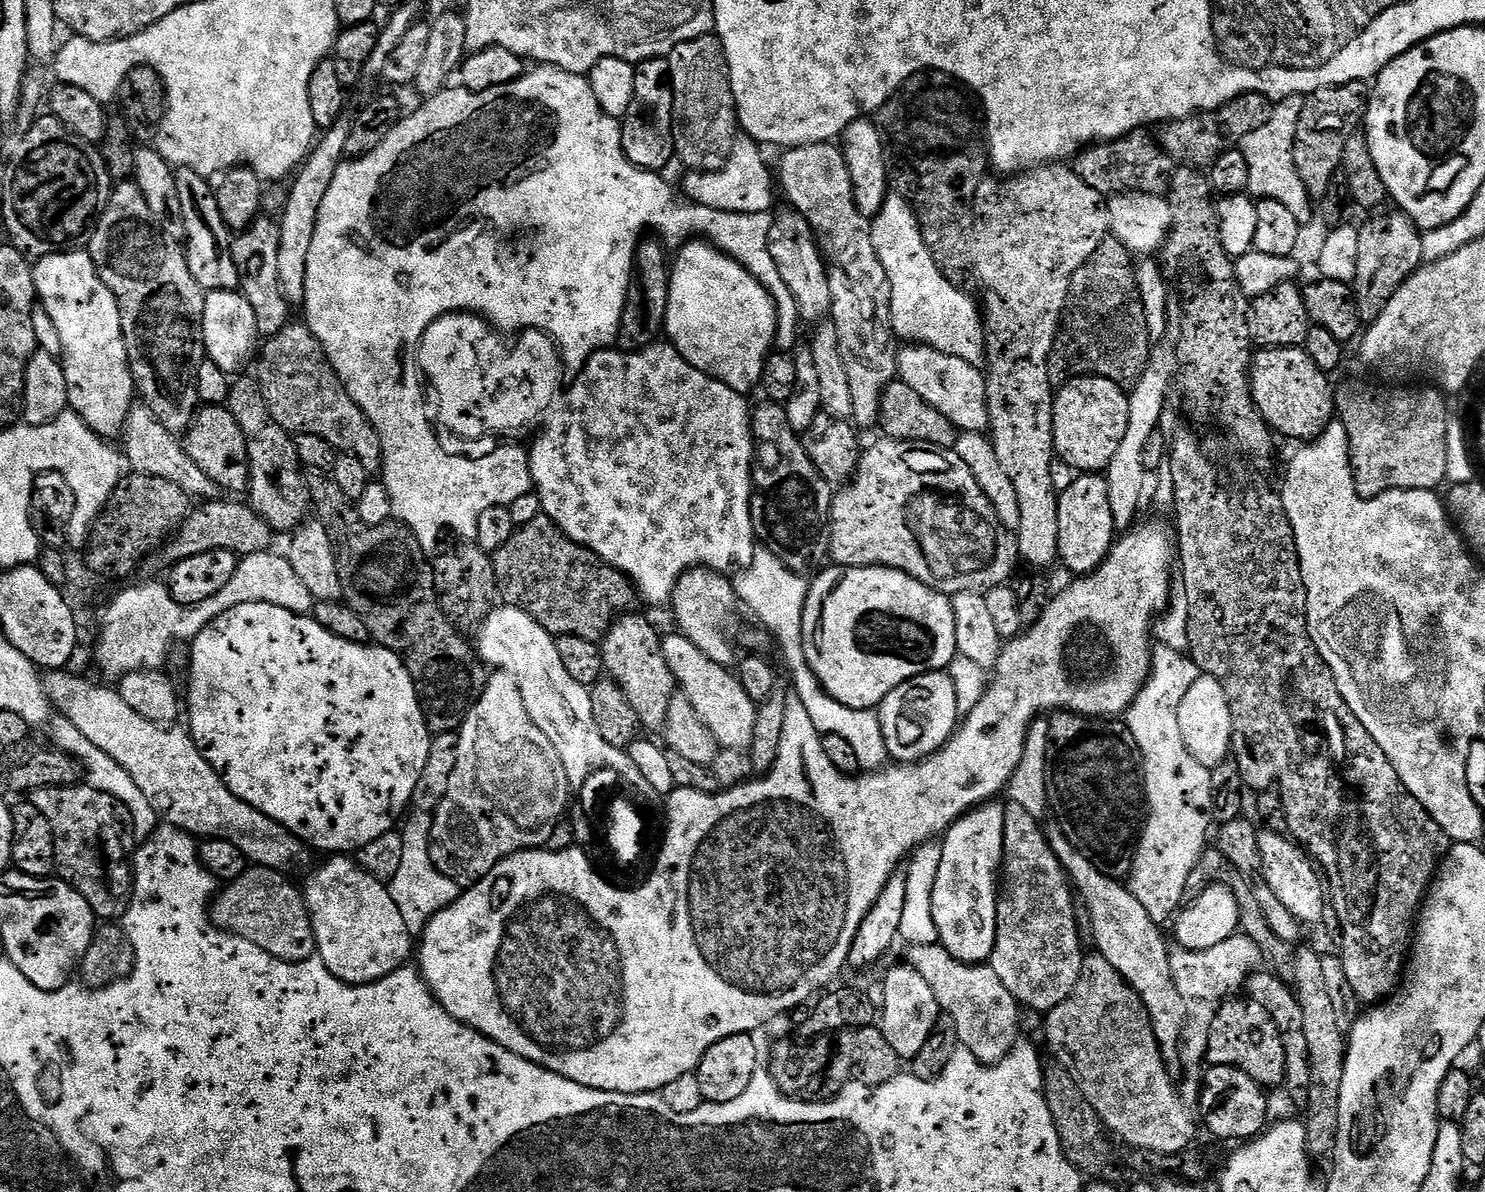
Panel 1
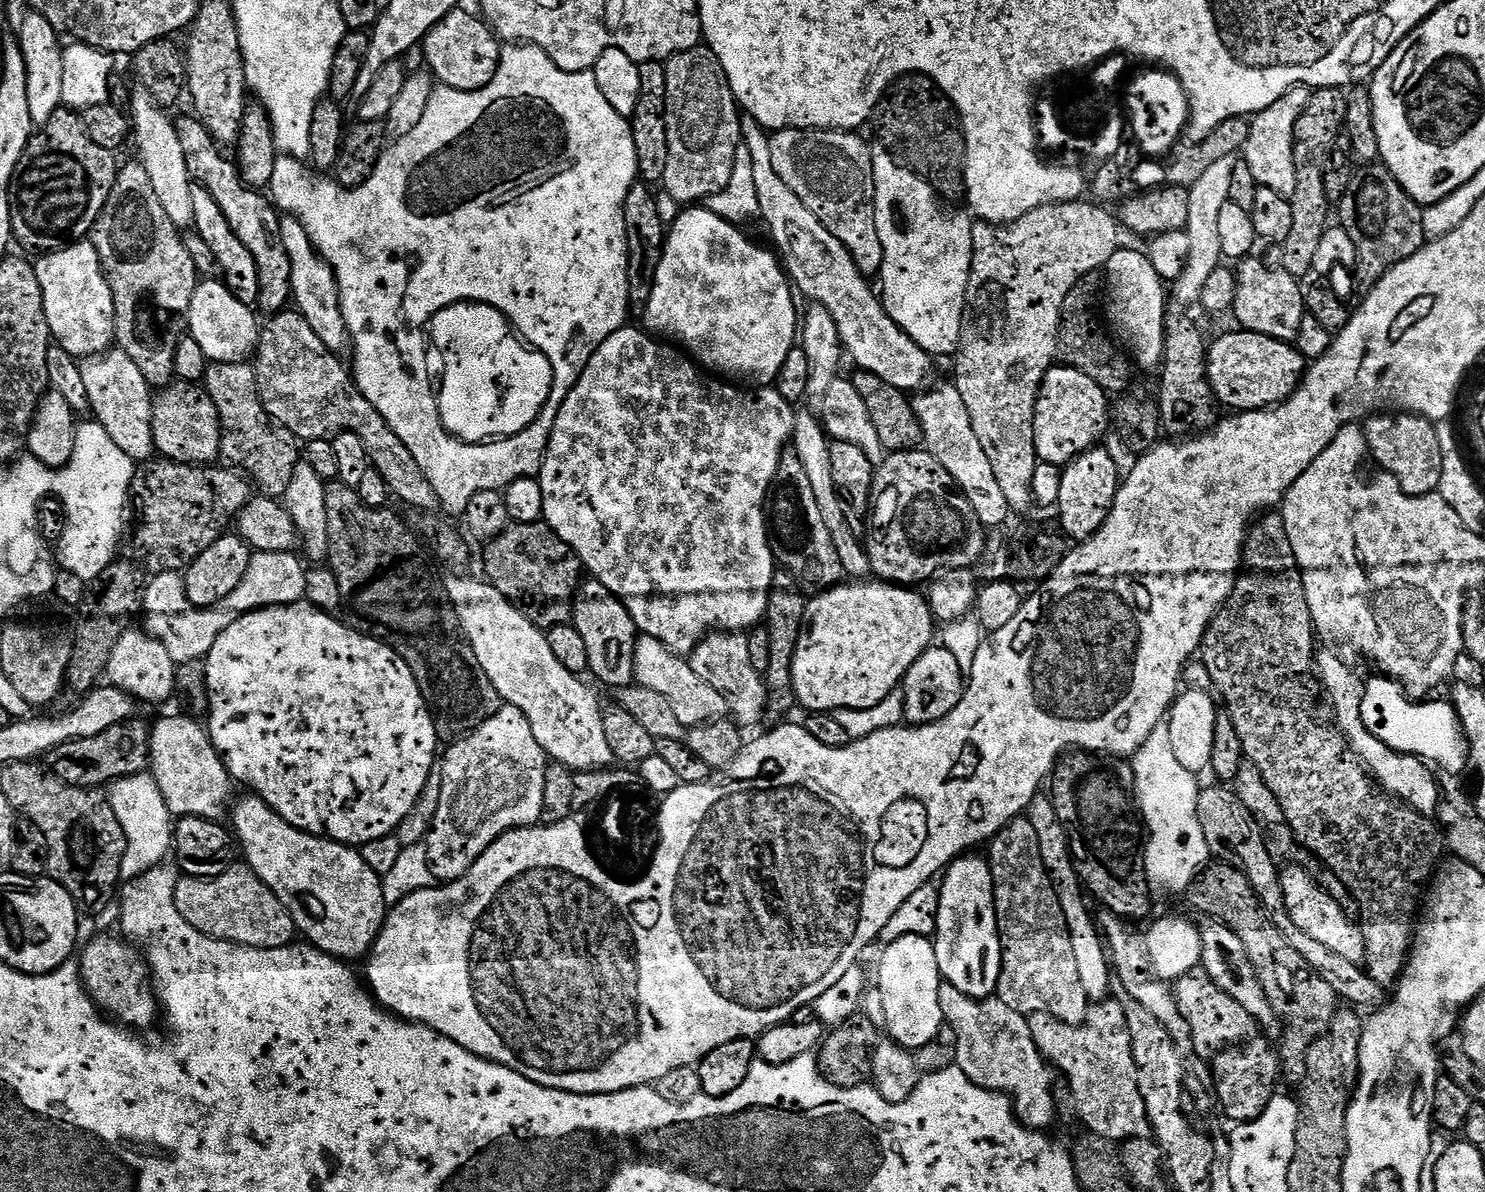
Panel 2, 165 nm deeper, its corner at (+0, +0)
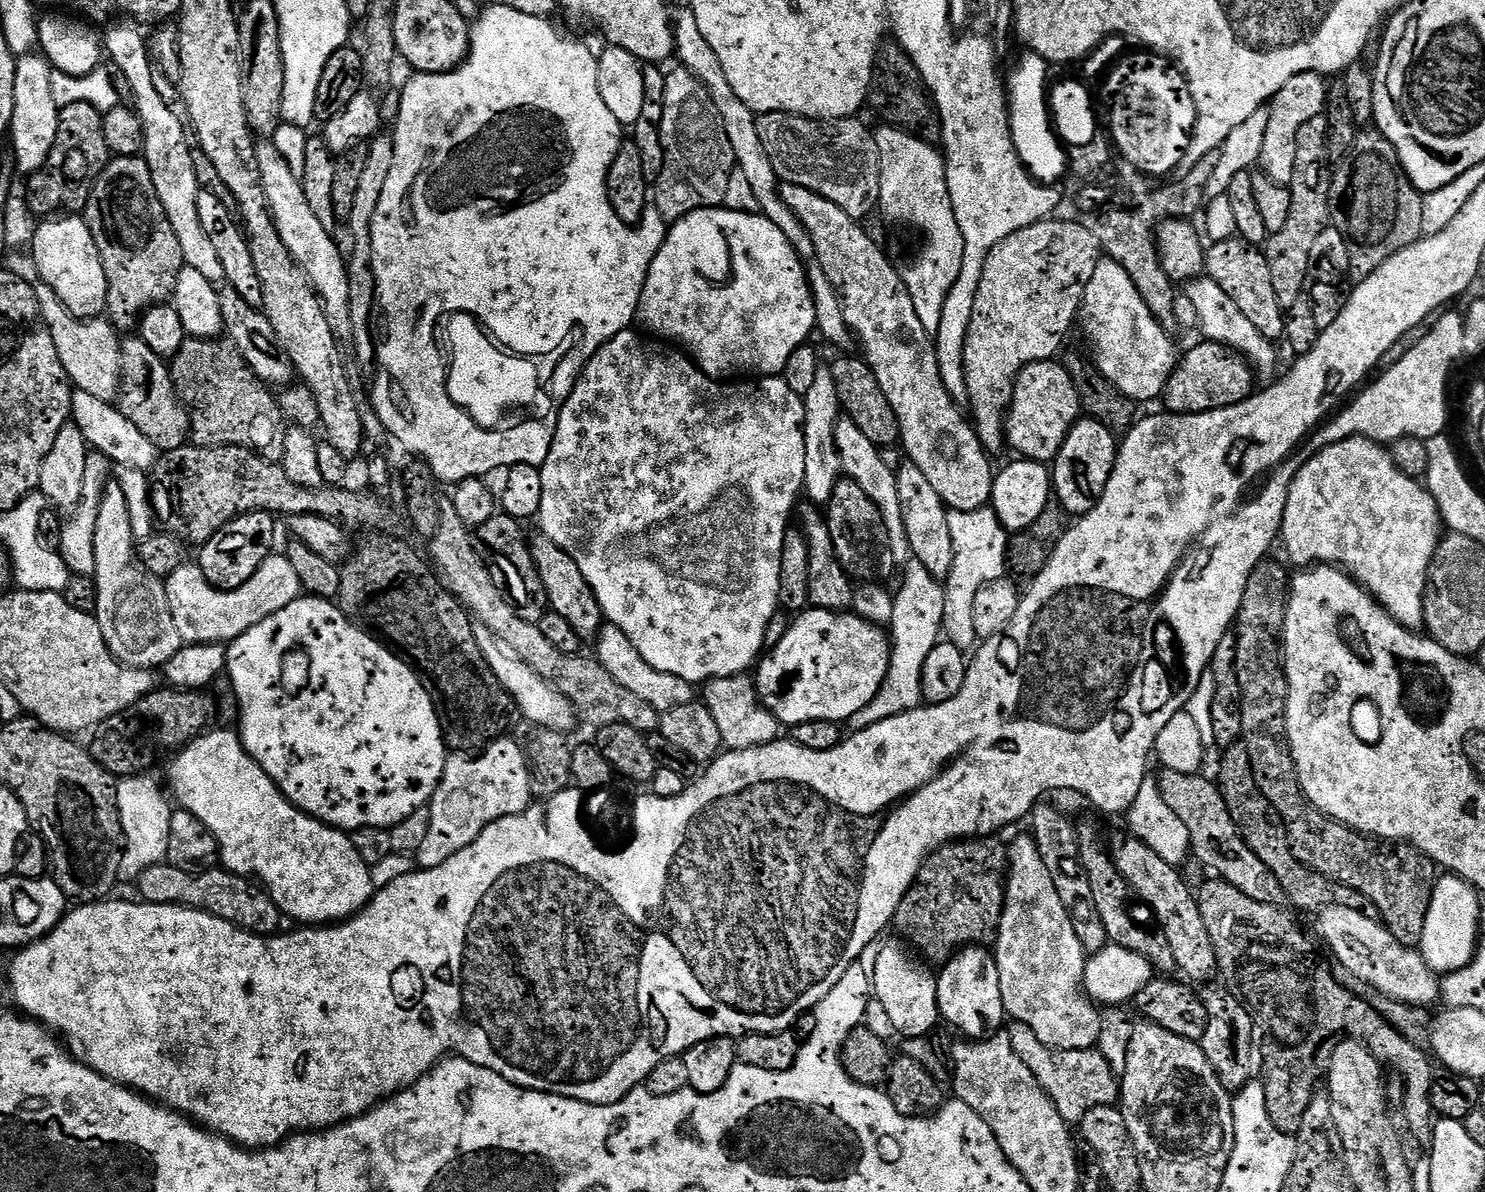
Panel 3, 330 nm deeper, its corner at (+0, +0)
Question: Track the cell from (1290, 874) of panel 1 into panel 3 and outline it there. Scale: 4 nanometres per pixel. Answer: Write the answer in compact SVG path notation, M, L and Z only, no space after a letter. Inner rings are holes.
M1337 904L1319 909L1318 916L1320 932L1336 955L1335 963L1340 963L1347 975L1356 976L1379 995L1404 1004L1432 1006L1441 999L1441 977L1424 961L1419 950L1398 942L1398 938L1379 919L1371 920L1368 912Z

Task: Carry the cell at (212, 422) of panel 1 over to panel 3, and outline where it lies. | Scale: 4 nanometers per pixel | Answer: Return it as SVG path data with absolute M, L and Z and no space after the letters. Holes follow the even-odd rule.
M132 334L121 343L120 368L122 381L118 407L121 414L134 422L134 426L138 426L138 430L142 430L142 434L146 434L157 449L170 453L176 448L185 447L192 435L192 417L176 391L169 361L154 354L154 350L150 350L139 335Z

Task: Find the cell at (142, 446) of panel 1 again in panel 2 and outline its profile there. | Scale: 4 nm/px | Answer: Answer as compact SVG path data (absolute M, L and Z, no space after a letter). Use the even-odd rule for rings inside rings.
M113 346L99 356L87 357L80 364L82 382L86 385L88 406L95 423L101 424L114 438L118 450L126 454L134 462L153 459L156 443L152 433L152 402L153 389L146 382L142 370L134 366L134 358L119 348Z

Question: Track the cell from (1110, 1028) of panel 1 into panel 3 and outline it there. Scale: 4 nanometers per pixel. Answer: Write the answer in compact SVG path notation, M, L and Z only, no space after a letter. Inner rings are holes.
M1015 1022L1007 1025L1006 1034L1018 1058L1022 1058L1026 1066L1030 1066L1030 1070L1044 1088L1044 1092L1056 1103L1056 1109L1062 1114L1064 1120L1075 1121L1094 1108L1101 1108L1107 1104L1115 1105L1119 1101L1118 1074L1096 1048L1058 1052L1055 1048L1047 1048L1042 1042L1038 1042L1038 1034L1034 1034L1030 1026Z

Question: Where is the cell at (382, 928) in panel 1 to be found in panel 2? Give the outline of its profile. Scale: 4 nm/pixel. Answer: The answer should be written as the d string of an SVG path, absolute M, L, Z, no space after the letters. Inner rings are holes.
M244 795L248 796L242 797L240 801L237 799L230 812L233 824L231 827L234 829L239 851L248 867L254 870L254 874L258 874L258 878L262 878L262 882L266 882L266 886L270 886L270 890L274 890L282 906L286 906L290 918L296 923L297 933L313 948L329 952L331 956L345 962L353 962L359 956L367 957L379 938L380 931L384 929L386 905L382 877L374 874L370 866L366 866L355 847L298 830L290 826L290 822L282 819L274 809L266 806L261 796Z

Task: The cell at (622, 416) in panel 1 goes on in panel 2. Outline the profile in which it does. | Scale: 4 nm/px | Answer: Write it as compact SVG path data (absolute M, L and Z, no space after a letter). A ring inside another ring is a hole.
M620 328L610 334L602 346L598 346L586 370L582 370L580 381L572 387L558 410L538 477L544 507L542 520L552 527L562 542L566 542L566 546L578 554L587 575L602 582L608 592L625 604L630 610L630 618L634 618L637 629L643 635L658 638L658 642L665 644L671 652L688 658L710 630L743 633L763 621L768 592L778 570L777 562L772 557L772 543L768 541L766 497L774 487L778 462L789 447L796 412L793 405L782 398L782 394L778 394L775 386L756 386L745 390L715 375L705 375L683 351L637 328Z

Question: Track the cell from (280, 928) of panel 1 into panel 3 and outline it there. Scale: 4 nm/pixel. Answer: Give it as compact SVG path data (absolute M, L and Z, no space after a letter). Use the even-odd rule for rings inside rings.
M161 862L150 866L140 875L139 899L145 904L181 904L187 908L197 908L214 914L231 924L236 923L248 932L257 932L260 936L271 936L279 933L282 913L273 902L267 891L259 887L251 888L245 877L229 872L217 866L209 872L187 872L178 870L174 865Z

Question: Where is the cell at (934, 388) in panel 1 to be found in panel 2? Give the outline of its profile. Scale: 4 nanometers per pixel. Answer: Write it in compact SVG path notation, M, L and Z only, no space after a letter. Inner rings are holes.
M744 114L740 117L740 135L742 143L750 150L750 163L754 166L759 219L764 220L768 227L776 243L775 251L795 291L801 297L809 296L812 304L821 304L830 310L830 318L834 318L834 326L838 326L840 343L857 369L878 374L882 382L890 382L890 386L909 394L923 389L927 385L924 383L932 376L933 357L888 317L881 297L874 291L873 285L872 288L868 285L871 284L869 277L860 273L846 246L838 242L838 238L834 238L834 234L830 234L830 230L826 230L826 226L822 226L822 222L818 222L818 218L802 206L802 198L798 198L798 194L794 194L794 190L778 178L770 158L766 129L752 116Z

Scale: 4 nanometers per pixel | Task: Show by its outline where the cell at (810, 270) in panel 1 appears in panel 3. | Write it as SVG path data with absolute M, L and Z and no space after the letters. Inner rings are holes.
M821 367L818 379L804 397L804 437L806 438L806 478L804 492L807 499L817 506L828 506L832 501L834 488L842 478L844 467L836 445L836 427L842 418L838 386L834 386L831 367Z

